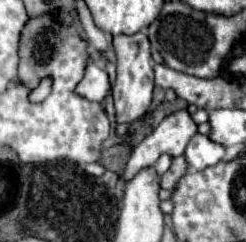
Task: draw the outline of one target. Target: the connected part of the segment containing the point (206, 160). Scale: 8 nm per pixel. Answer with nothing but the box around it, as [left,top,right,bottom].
[184,133,226,169]

